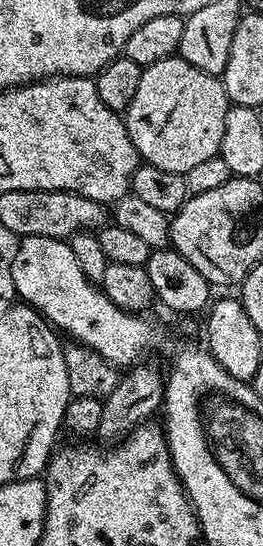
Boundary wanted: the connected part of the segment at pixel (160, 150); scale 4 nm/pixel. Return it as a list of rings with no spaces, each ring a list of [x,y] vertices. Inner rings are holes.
[[[172,56],[143,67],[141,84],[125,112],[125,121],[146,165],[185,176],[189,168],[218,155],[228,109],[227,93],[216,75],[201,72],[184,58]]]

